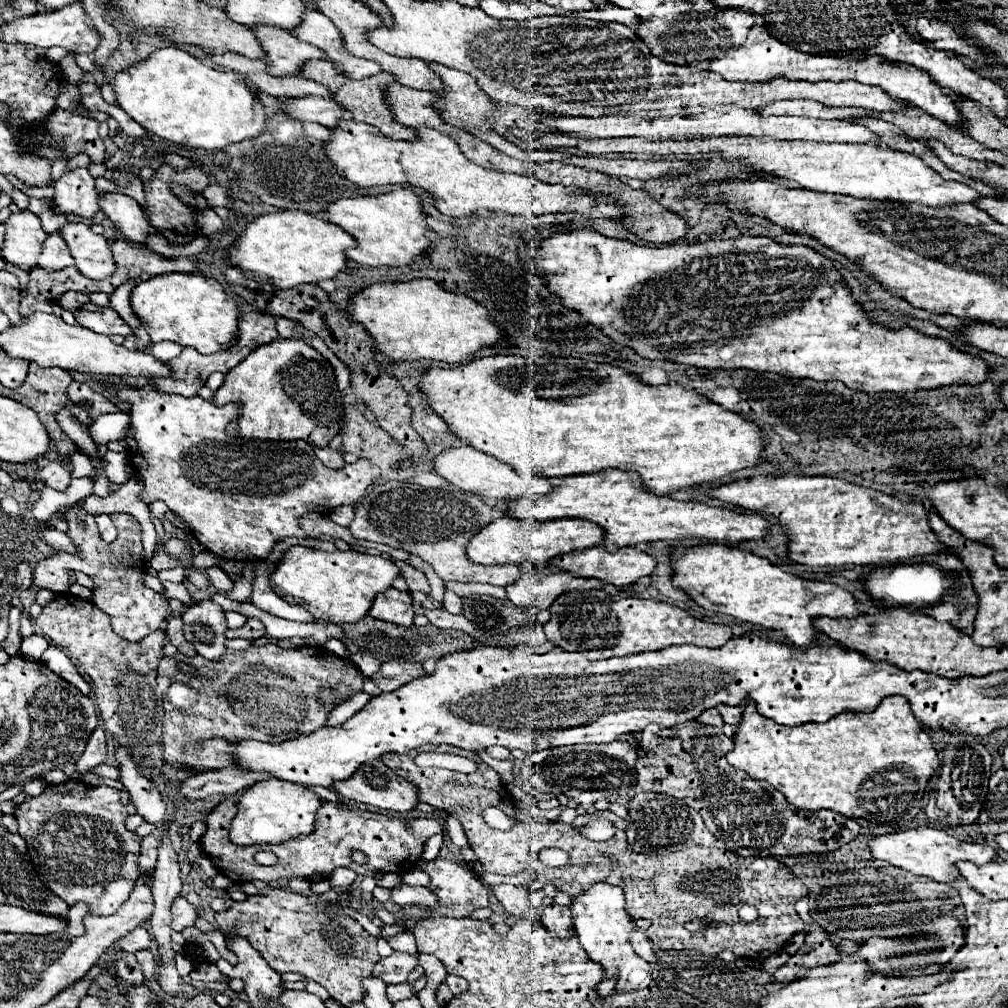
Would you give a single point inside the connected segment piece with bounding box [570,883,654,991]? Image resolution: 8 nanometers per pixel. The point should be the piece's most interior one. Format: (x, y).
(602, 924)

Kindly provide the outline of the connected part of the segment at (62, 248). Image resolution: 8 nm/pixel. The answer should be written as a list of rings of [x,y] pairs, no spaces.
[[[50,233],[46,237],[38,265],[46,271],[56,271],[74,265],[74,257],[70,257],[70,249],[66,249],[66,241],[62,241],[60,233]]]

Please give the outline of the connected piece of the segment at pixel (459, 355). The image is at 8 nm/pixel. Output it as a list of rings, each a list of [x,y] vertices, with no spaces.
[[[432,279],[408,283],[378,283],[350,297],[354,311],[350,317],[366,327],[378,349],[394,361],[444,361],[458,363],[482,347],[492,347],[502,339],[498,323],[484,313],[478,301],[450,293]]]

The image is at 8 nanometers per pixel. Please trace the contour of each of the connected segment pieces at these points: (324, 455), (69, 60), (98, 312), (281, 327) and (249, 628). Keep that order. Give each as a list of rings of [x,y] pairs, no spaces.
[[[314,447],[314,453],[316,457],[330,469],[340,469],[344,467],[344,457],[340,451],[336,449],[330,449],[330,447]]]
[[[68,53],[68,55],[60,61],[60,67],[62,67],[62,71],[64,71],[66,81],[68,81],[68,83],[72,83],[72,85],[78,85],[78,83],[82,81],[82,77],[86,75],[86,71],[78,67],[78,63],[76,63],[74,55],[76,55],[76,53]]]
[[[86,303],[74,315],[82,327],[102,335],[122,335],[122,337],[134,335],[132,329],[122,321],[122,317],[118,317],[118,313],[114,313],[114,309],[110,307],[98,307],[94,303]]]
[[[278,317],[278,319],[276,319],[276,329],[278,329],[280,337],[284,337],[284,339],[290,339],[290,337],[292,337],[292,331],[294,331],[296,325],[298,325],[296,321],[290,321],[290,319],[286,319],[286,317]]]
[[[248,619],[248,623],[246,623],[244,627],[234,629],[234,631],[232,631],[232,629],[226,631],[226,637],[228,637],[228,639],[242,637],[242,639],[254,641],[254,639],[258,639],[258,637],[262,637],[262,635],[266,635],[266,629],[264,629],[264,625],[262,625],[260,619]]]

